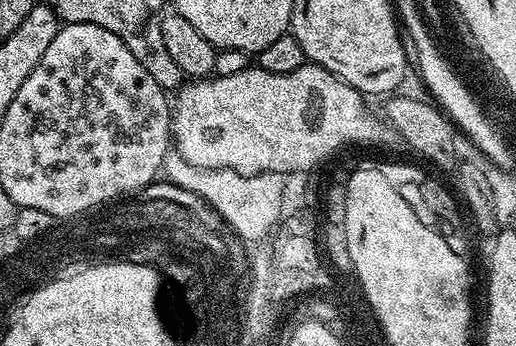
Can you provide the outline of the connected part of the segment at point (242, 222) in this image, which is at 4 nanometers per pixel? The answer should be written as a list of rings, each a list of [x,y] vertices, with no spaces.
[[[178,153],[169,154],[164,161],[163,174],[168,174],[167,182],[194,192],[213,208],[222,218],[225,228],[238,238],[252,245],[259,244],[264,231],[276,219],[280,206],[280,188],[286,184],[285,176],[273,171],[263,171],[257,175],[239,175],[231,169],[202,169],[185,161]]]

